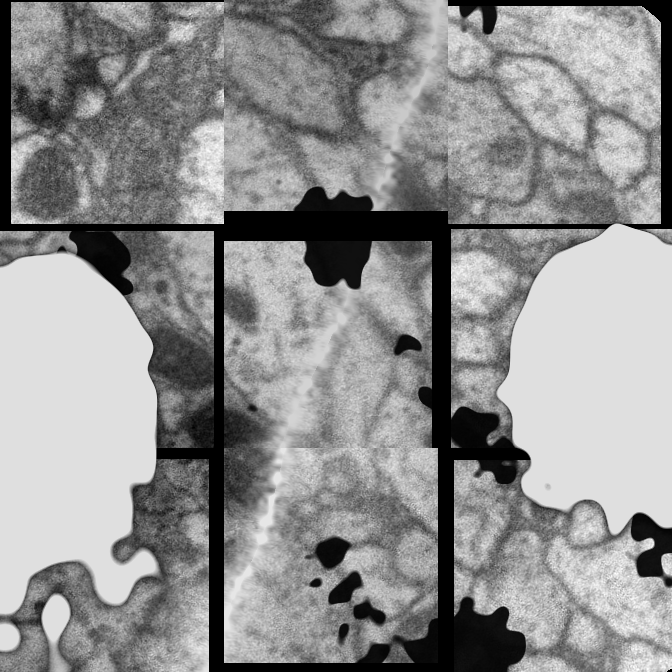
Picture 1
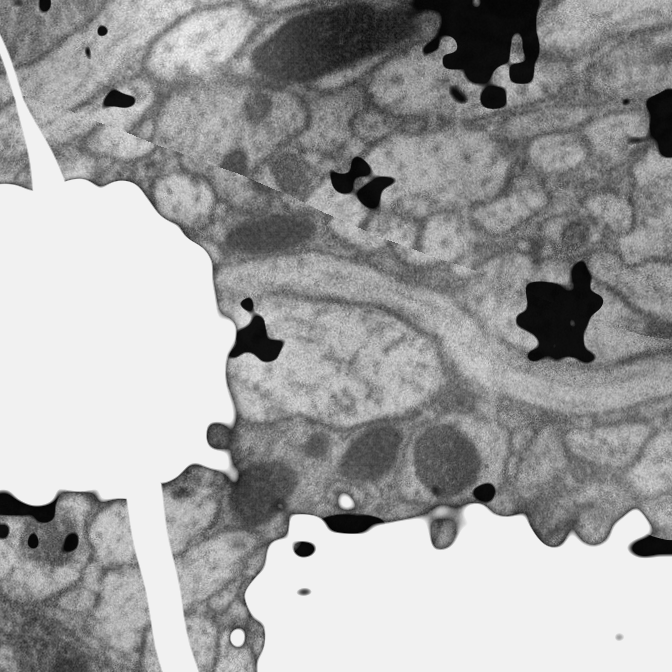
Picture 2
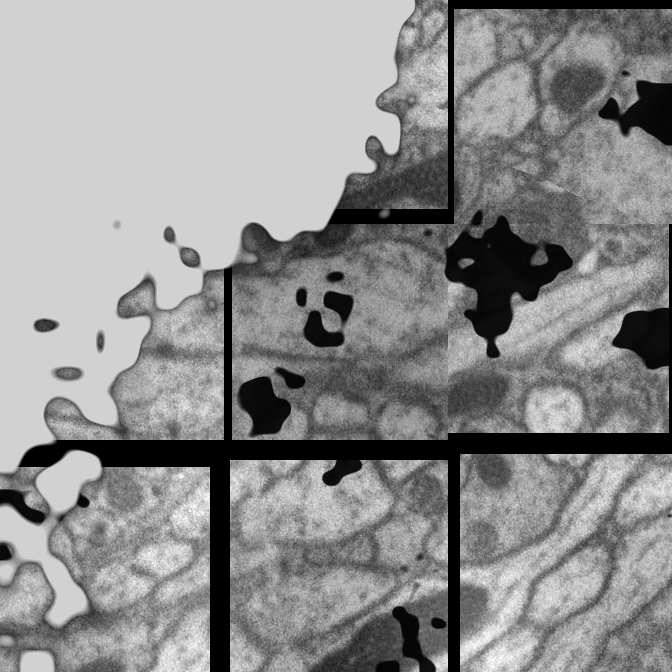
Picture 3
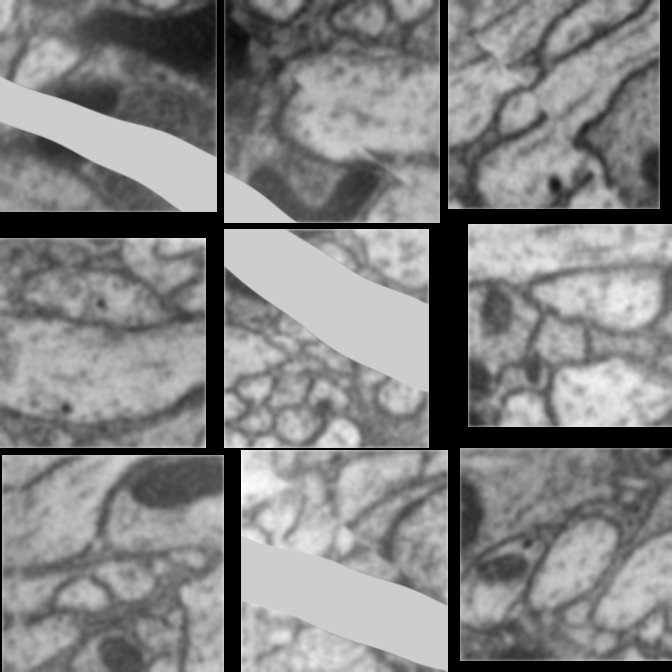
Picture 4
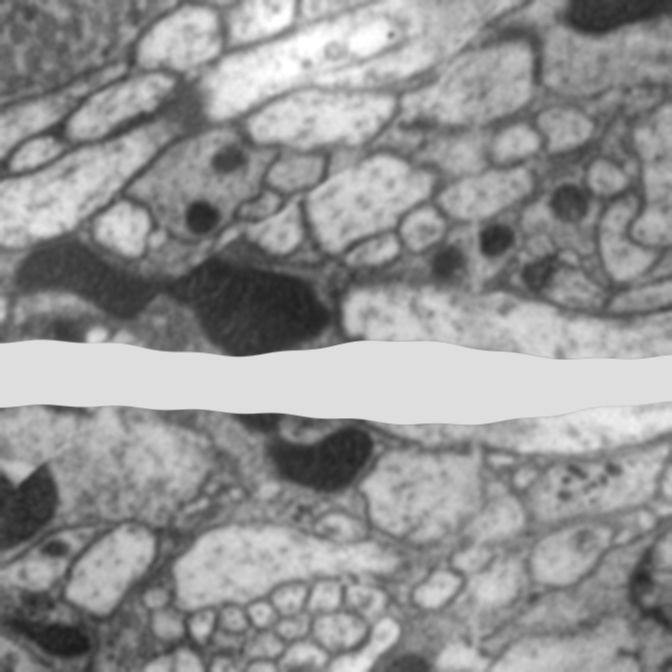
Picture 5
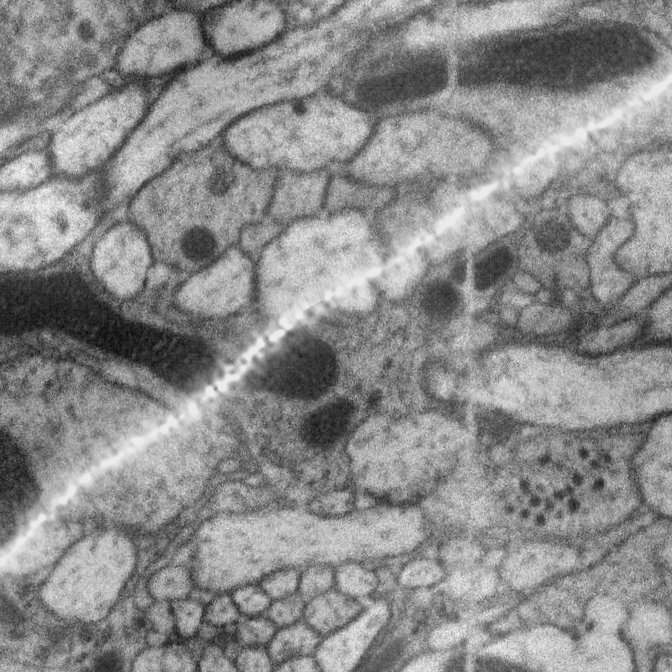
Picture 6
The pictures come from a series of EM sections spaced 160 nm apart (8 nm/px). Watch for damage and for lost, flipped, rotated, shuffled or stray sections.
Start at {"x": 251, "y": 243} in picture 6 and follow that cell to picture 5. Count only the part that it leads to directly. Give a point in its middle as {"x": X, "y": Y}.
{"x": 262, "y": 210}

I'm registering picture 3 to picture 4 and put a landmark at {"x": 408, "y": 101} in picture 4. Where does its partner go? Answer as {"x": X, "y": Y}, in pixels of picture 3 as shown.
{"x": 278, "y": 317}

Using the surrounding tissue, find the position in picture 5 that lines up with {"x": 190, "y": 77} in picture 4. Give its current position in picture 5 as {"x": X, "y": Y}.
{"x": 190, "y": 286}

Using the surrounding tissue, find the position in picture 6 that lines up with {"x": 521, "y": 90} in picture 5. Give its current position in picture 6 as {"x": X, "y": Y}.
{"x": 498, "y": 142}

